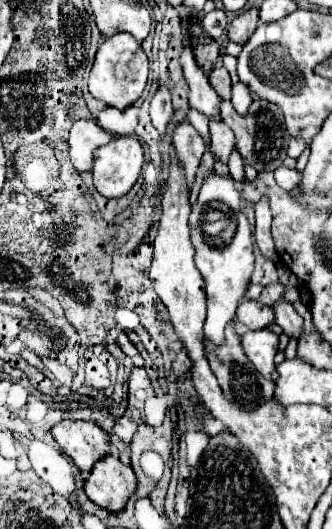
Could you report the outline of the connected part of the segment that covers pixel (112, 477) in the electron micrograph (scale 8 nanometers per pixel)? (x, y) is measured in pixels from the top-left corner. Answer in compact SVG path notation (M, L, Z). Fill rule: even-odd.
M104 457L84 483L84 491L92 503L98 507L118 513L126 507L128 499L136 493L138 481L130 467L126 467L118 457Z

